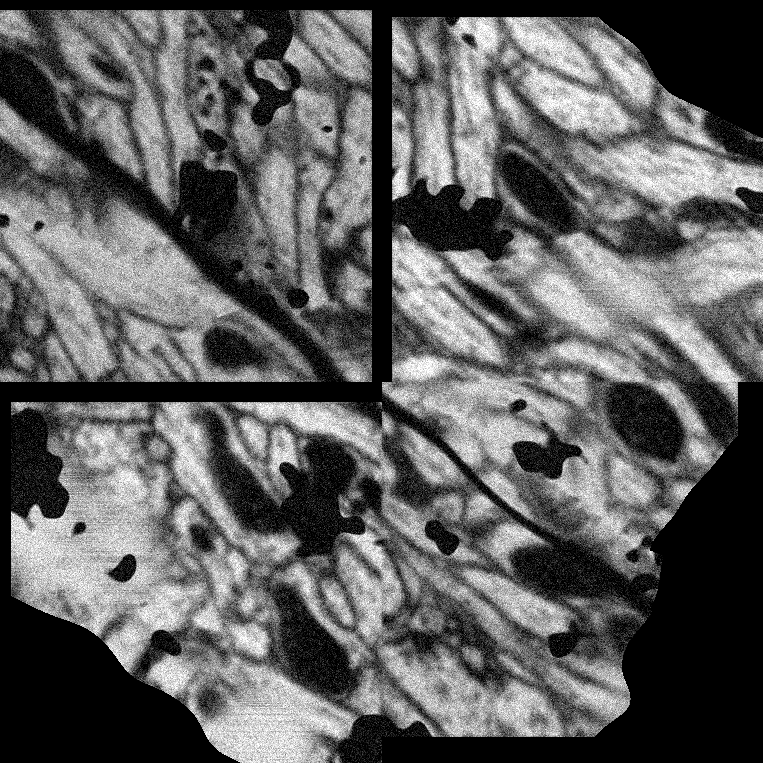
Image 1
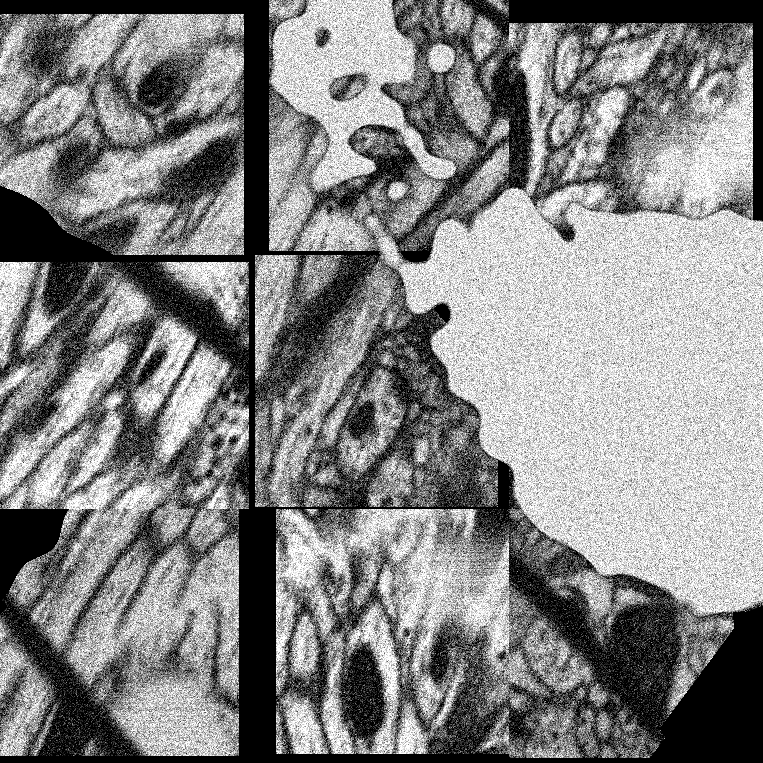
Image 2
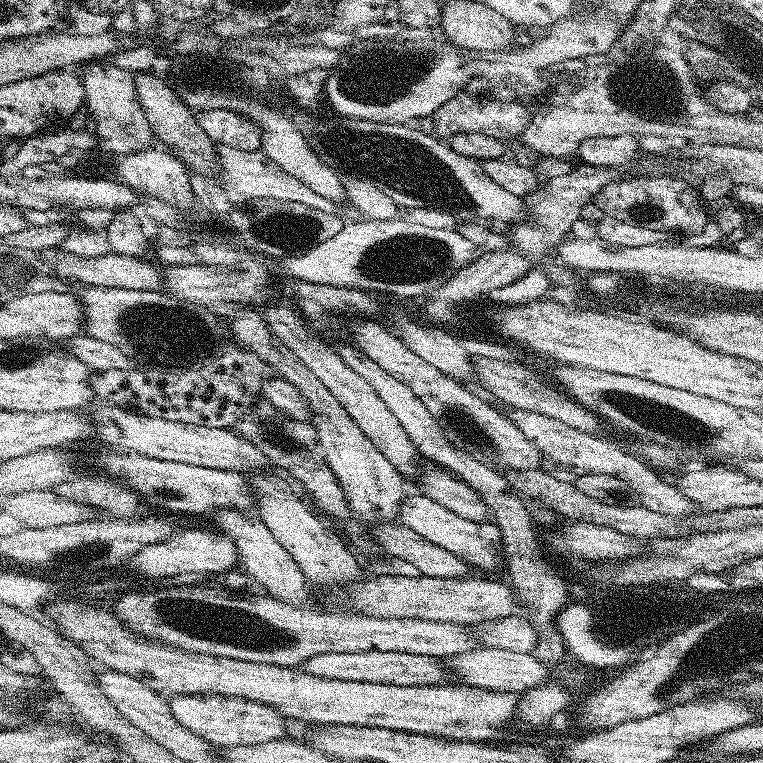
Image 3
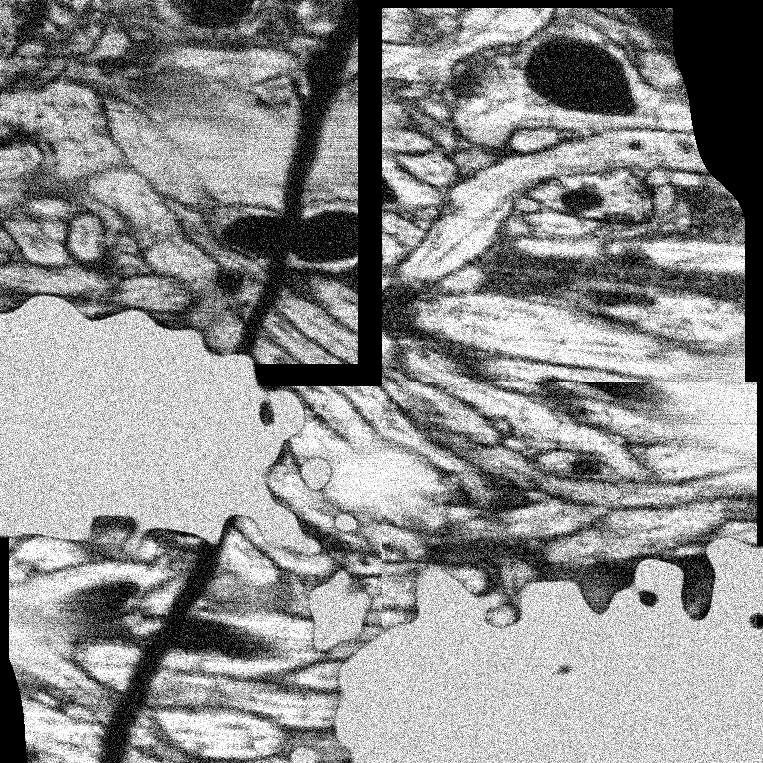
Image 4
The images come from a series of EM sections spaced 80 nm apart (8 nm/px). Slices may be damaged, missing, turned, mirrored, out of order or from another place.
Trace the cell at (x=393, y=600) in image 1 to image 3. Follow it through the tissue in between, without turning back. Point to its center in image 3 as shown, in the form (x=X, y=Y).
(x=154, y=170)

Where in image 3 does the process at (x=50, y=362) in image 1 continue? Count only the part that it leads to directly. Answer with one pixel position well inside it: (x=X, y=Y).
(x=506, y=172)

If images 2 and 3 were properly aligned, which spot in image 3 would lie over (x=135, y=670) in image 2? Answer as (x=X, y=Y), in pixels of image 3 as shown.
(x=393, y=598)

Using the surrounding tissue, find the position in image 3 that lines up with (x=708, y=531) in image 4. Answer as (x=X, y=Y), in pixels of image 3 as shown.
(x=723, y=565)

